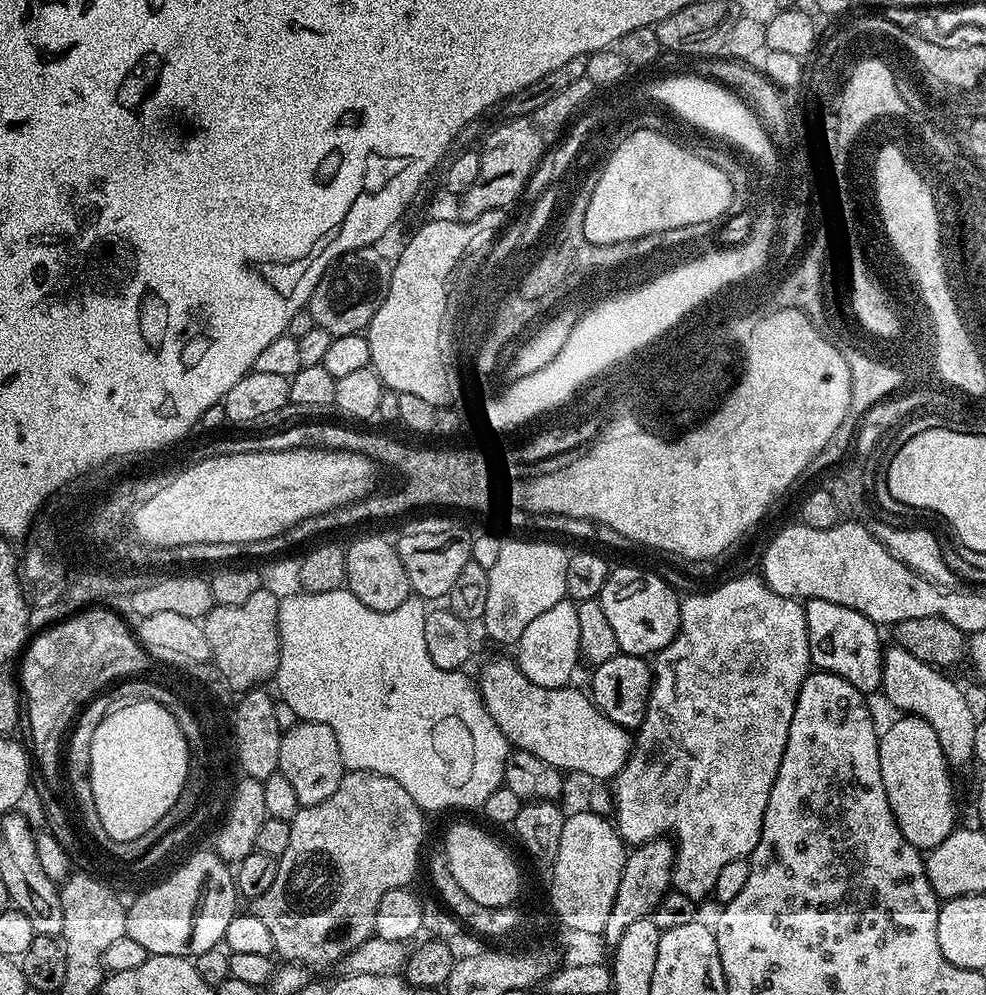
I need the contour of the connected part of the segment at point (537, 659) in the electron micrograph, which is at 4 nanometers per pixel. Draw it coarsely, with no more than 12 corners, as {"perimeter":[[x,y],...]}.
{"perimeter":[[569,599],[534,618],[516,643],[517,667],[547,689],[579,663]]}

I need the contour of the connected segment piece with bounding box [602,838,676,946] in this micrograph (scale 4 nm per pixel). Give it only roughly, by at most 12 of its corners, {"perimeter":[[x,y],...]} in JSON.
{"perimeter":[[671,839],[636,844],[602,933],[612,946],[673,887]]}

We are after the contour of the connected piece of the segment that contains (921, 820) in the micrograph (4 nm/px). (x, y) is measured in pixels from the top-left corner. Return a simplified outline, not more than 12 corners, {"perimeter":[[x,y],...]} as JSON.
{"perimeter":[[911,714],[880,736],[882,782],[906,842],[958,824],[934,726]]}

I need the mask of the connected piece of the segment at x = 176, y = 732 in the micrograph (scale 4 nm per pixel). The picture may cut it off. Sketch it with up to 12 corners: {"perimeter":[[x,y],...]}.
{"perimeter":[[113,707],[89,778],[126,843],[174,806],[189,745],[167,707]]}

